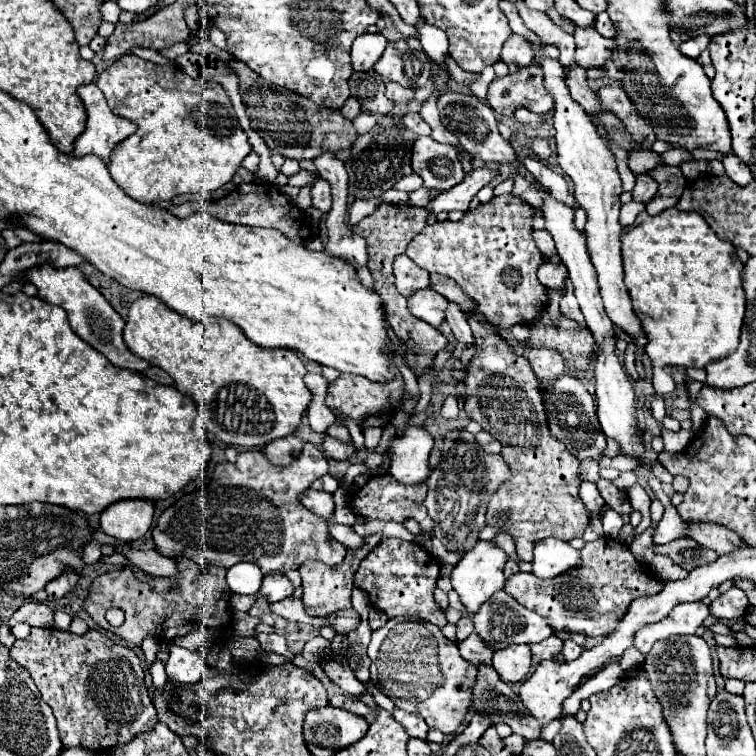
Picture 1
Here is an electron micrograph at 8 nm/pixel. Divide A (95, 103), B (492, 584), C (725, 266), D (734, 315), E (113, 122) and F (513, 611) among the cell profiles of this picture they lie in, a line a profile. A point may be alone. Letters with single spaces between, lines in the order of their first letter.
A E
B
C D
F

